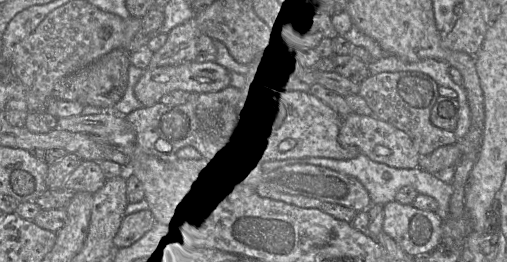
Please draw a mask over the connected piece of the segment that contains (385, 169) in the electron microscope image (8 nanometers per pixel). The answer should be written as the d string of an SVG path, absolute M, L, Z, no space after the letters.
M364 154L349 160L336 160L331 158L310 157L303 159L304 163L328 168L343 174L351 175L358 179L370 194L372 203L386 204L395 200L397 191L404 186L413 187L418 194L432 197L437 202L436 213L445 220L449 213L449 202L453 194L453 185L438 179L435 175L421 170L419 167L413 169L400 169L374 162Z

